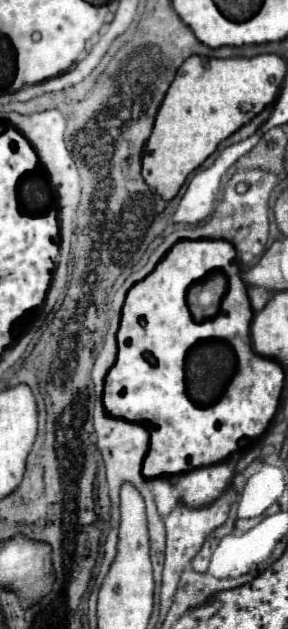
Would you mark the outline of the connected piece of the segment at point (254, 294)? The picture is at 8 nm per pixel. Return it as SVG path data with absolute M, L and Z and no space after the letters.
M249 287L249 299L251 299L251 307L255 313L259 313L267 301L269 301L271 293L267 289L257 289L257 287Z

